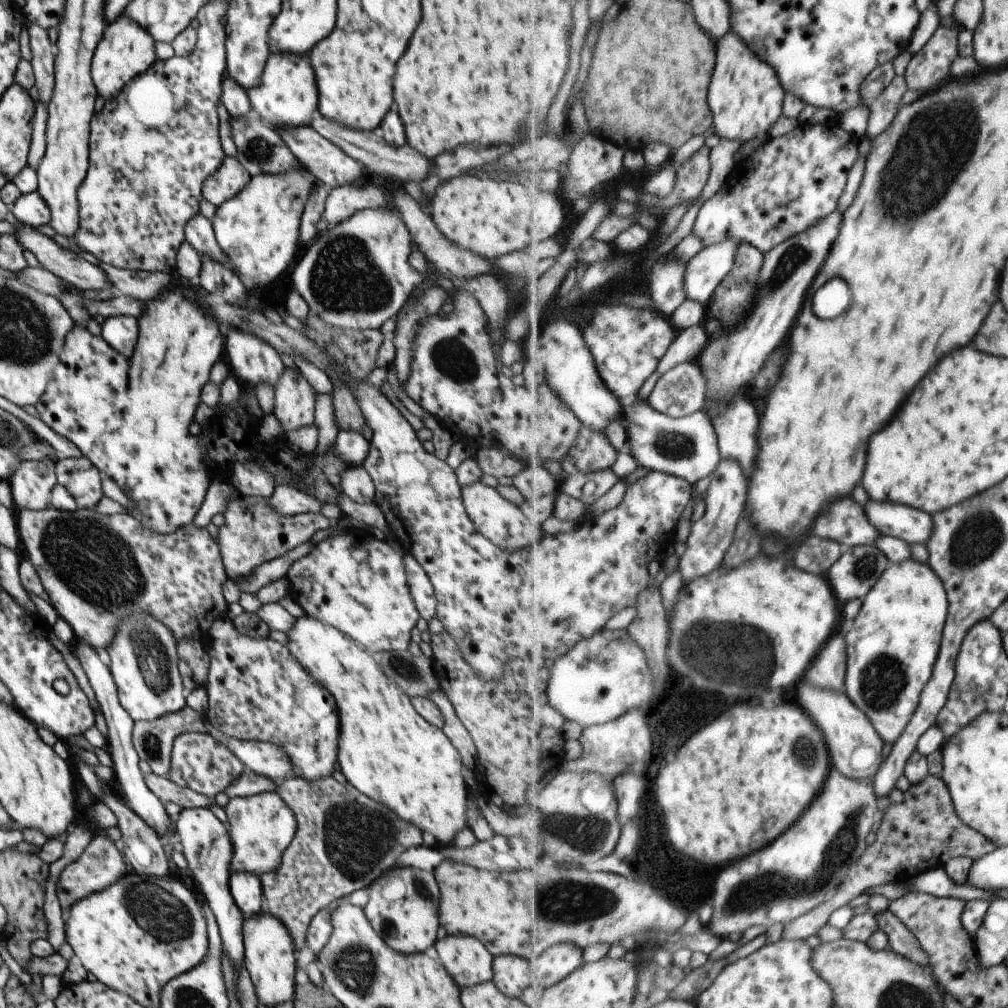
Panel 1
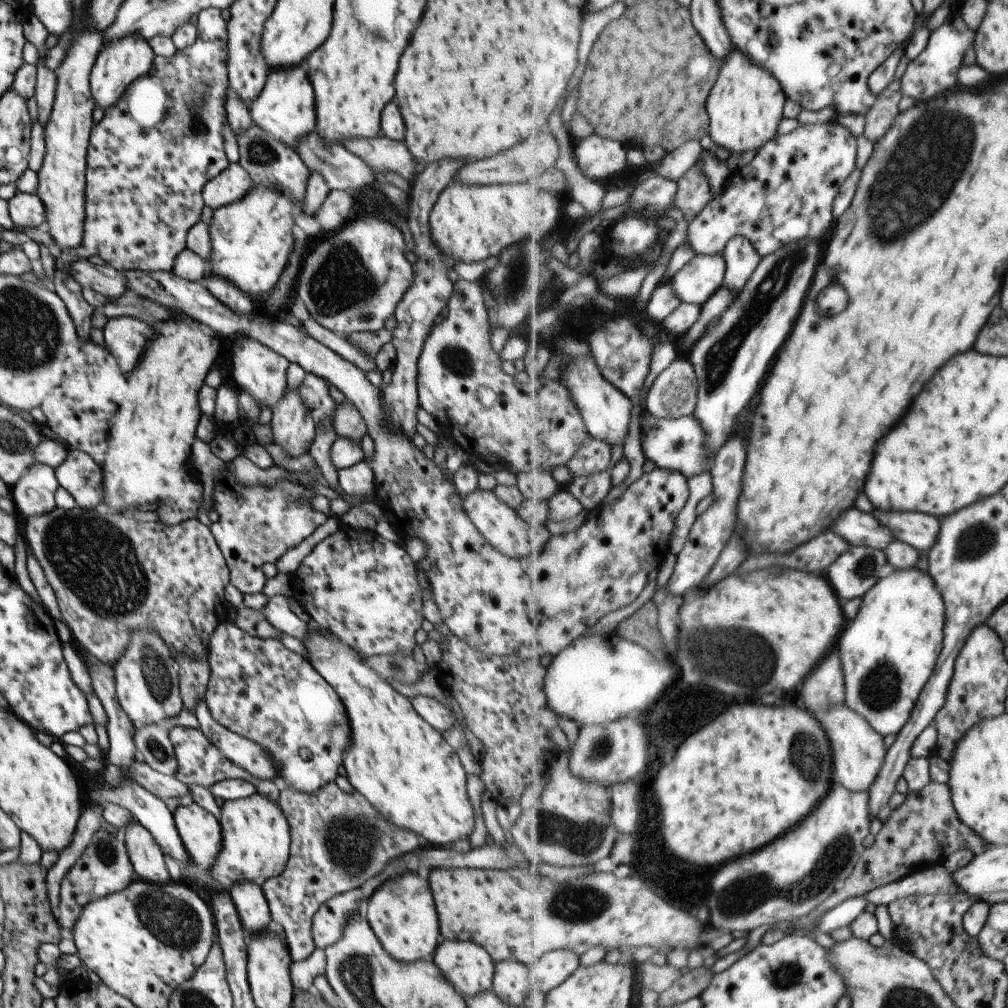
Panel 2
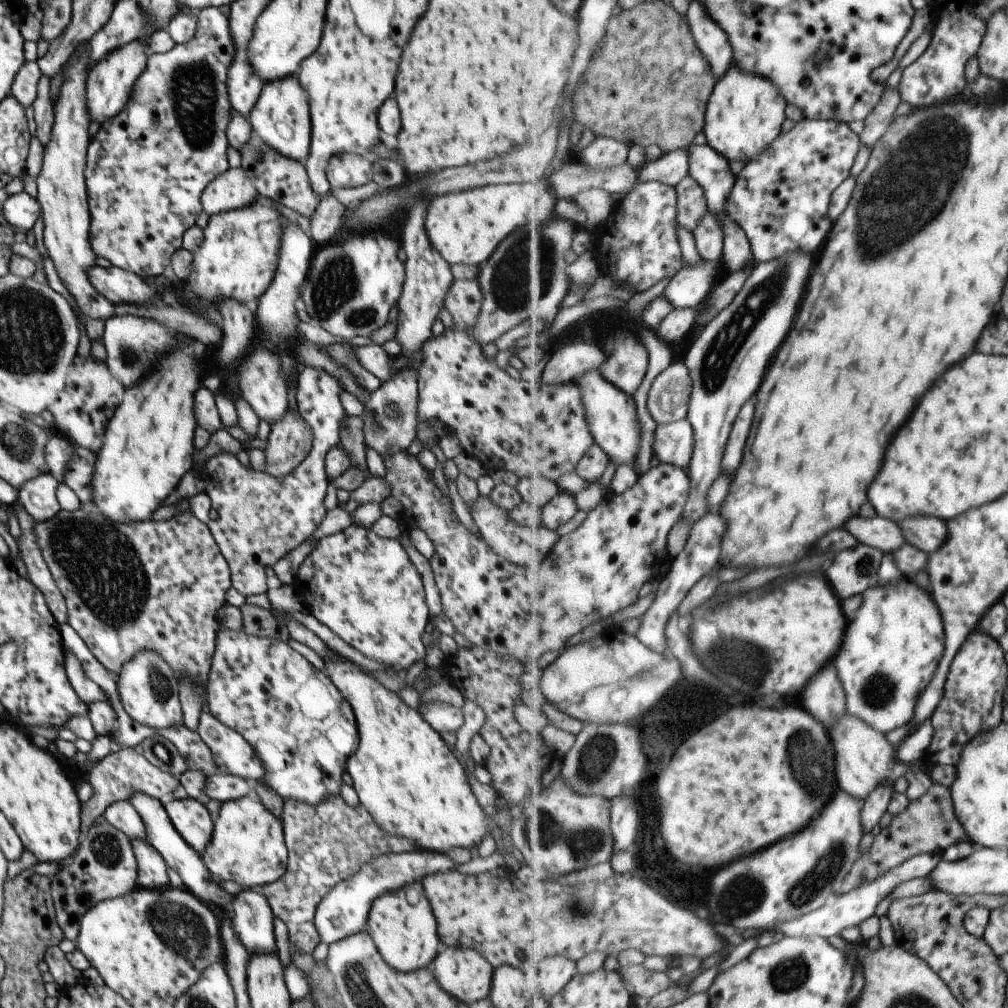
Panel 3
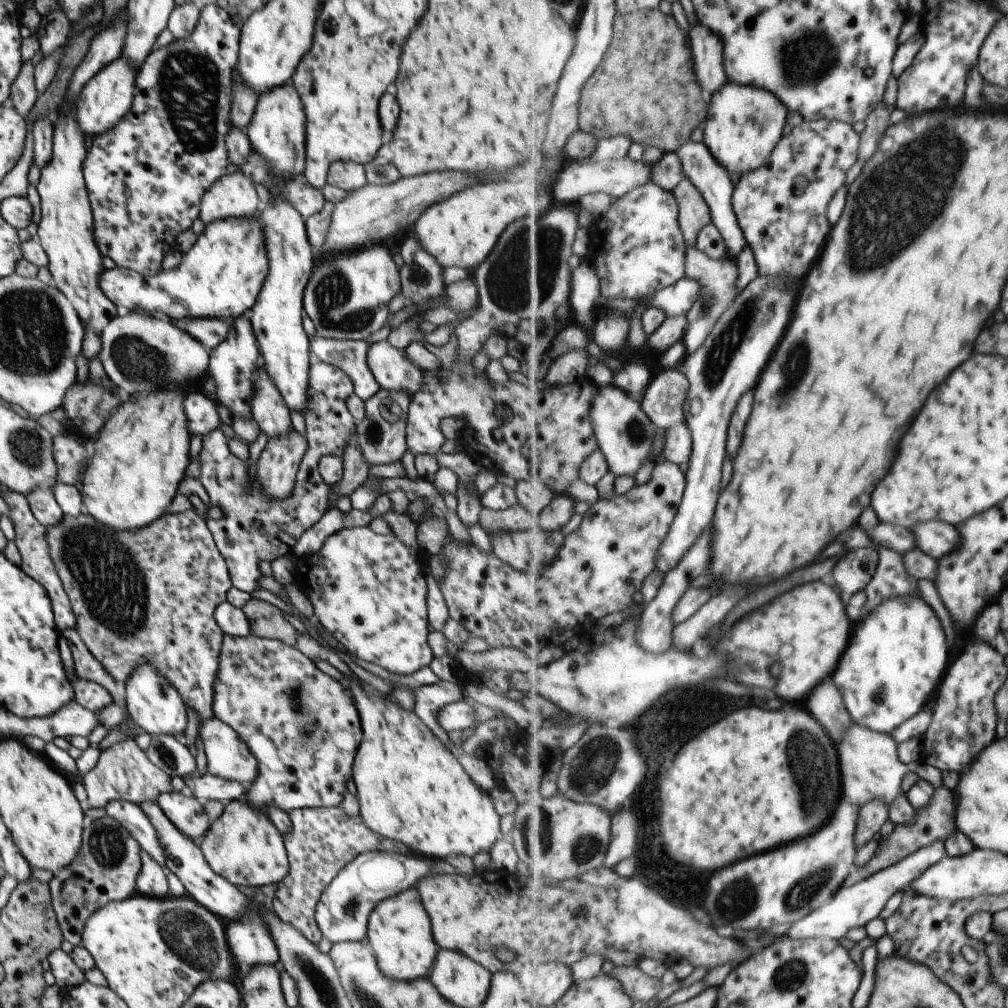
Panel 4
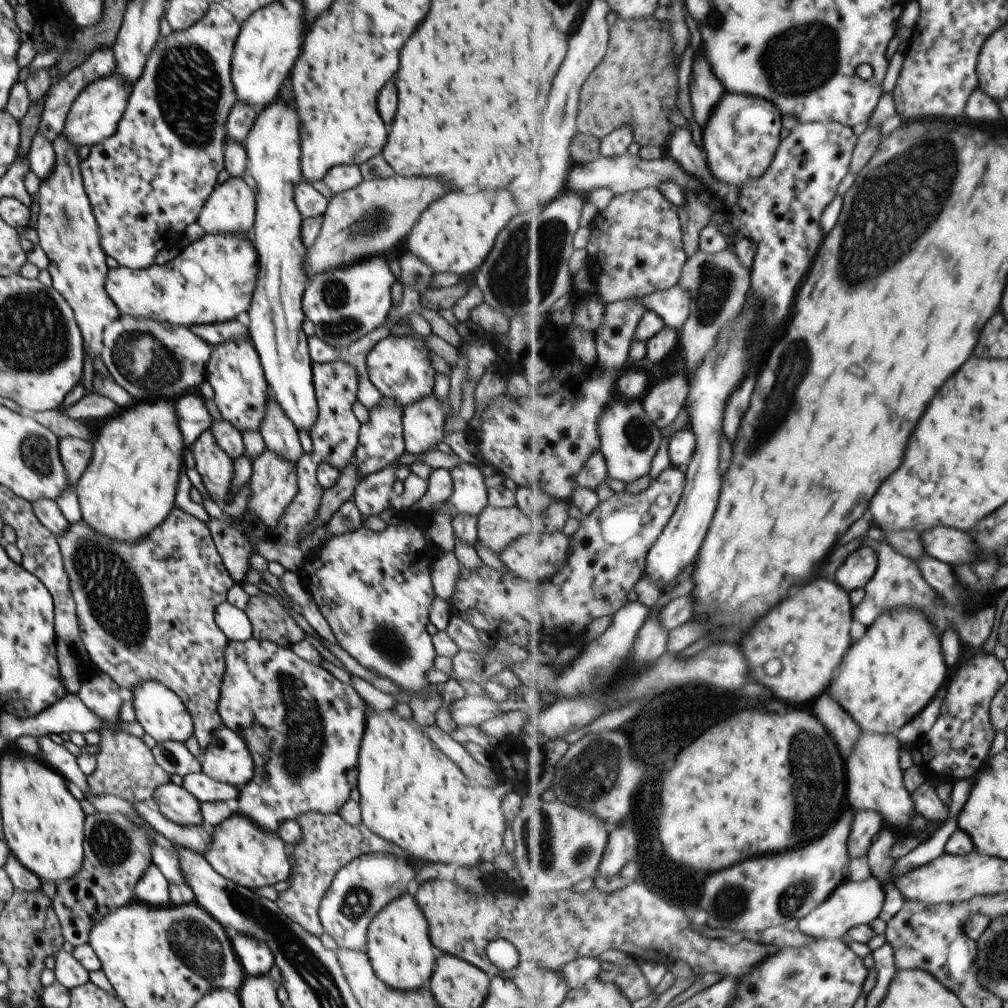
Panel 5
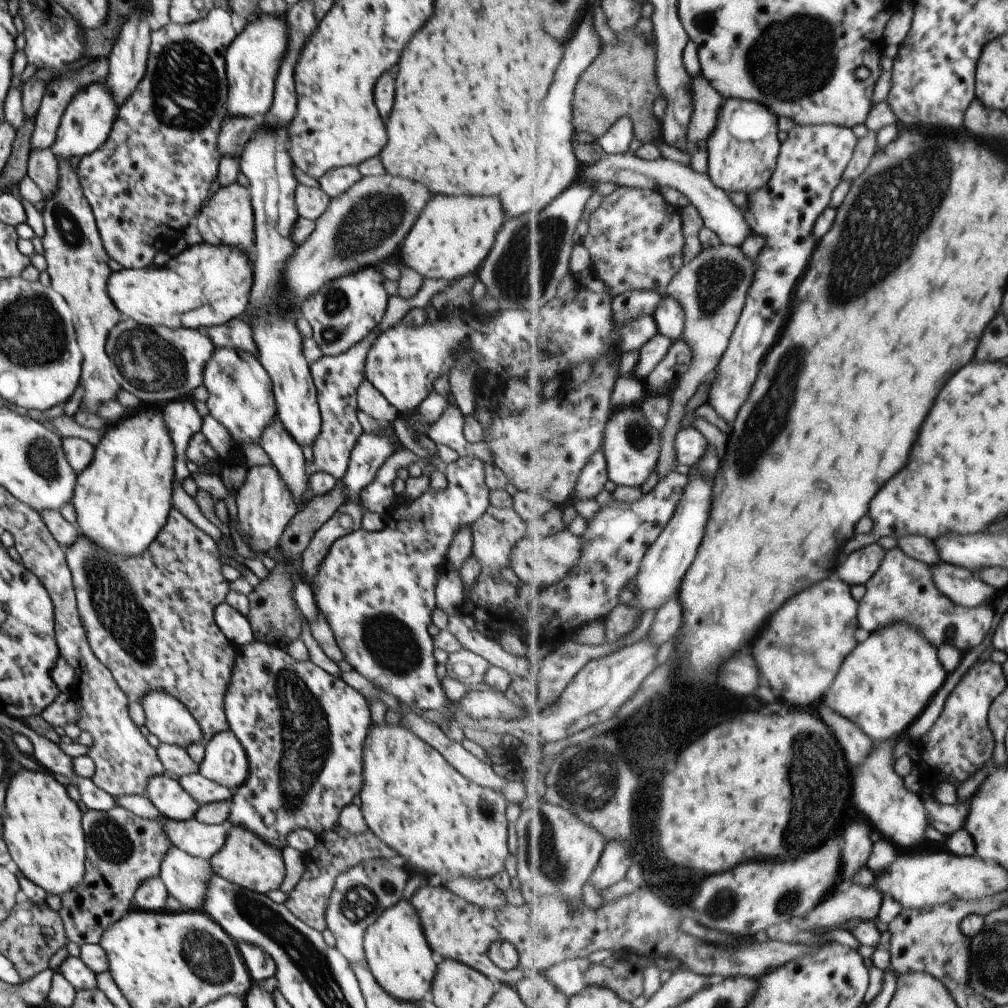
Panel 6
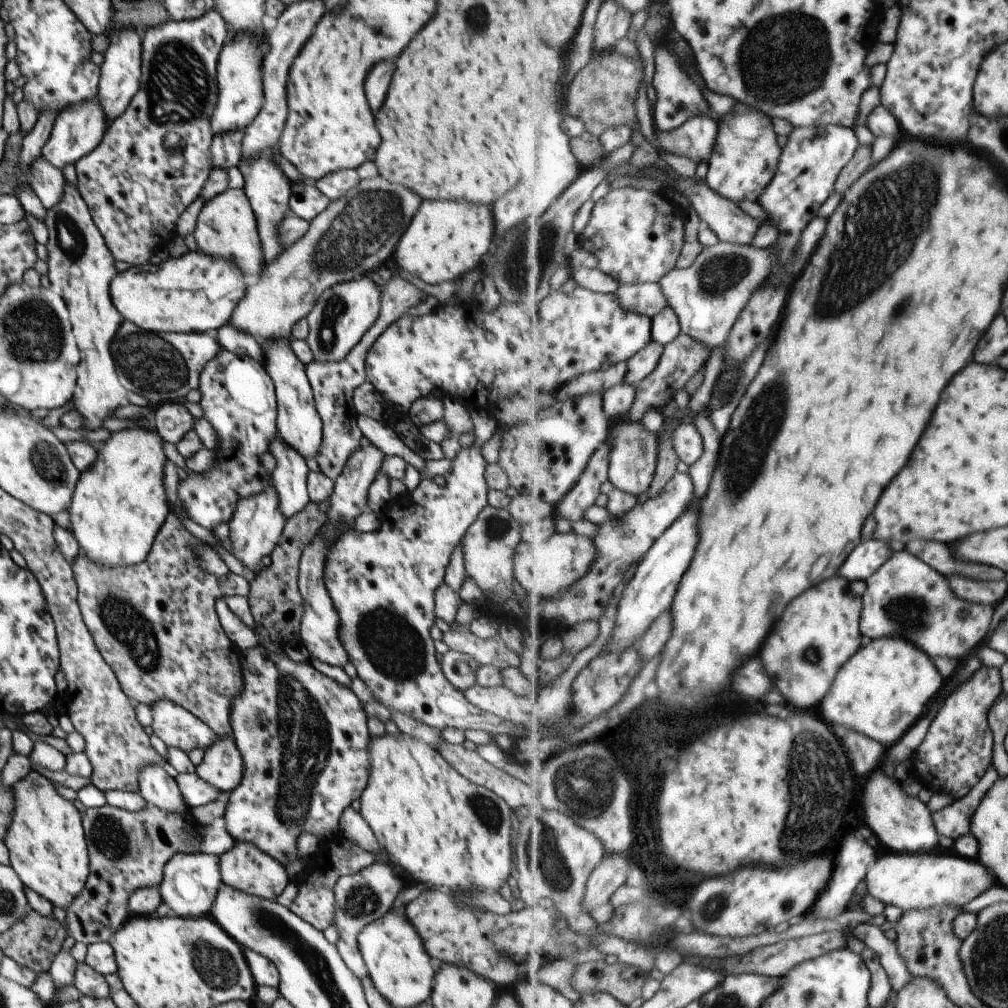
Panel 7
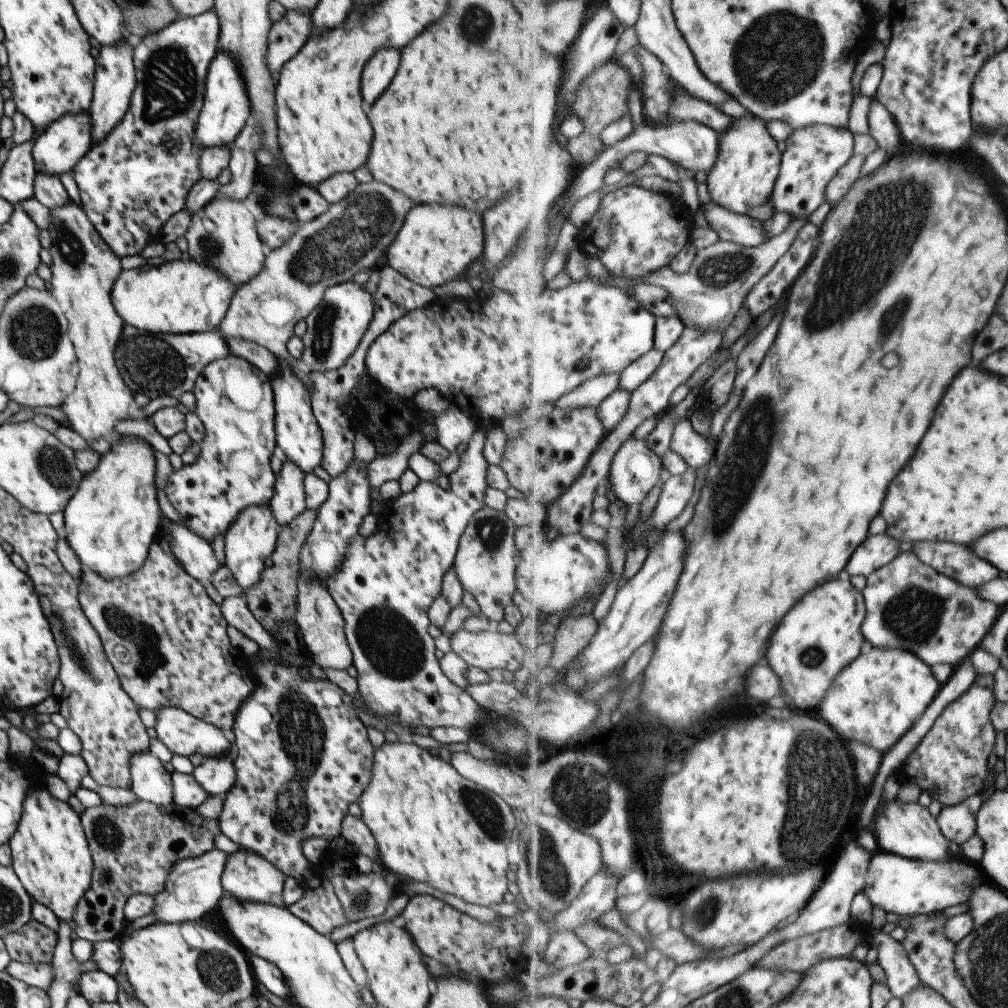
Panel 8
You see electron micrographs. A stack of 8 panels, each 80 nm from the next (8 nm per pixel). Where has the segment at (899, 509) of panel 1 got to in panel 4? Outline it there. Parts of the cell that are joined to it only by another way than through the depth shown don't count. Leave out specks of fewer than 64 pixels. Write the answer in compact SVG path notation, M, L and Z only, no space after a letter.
M941 520L920 522L912 526L911 532L916 546L937 560L960 547L961 538L957 528Z

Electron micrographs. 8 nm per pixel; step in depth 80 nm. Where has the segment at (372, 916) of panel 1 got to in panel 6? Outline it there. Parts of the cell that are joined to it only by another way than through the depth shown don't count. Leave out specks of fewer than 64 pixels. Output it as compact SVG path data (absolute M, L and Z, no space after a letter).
M399 899L367 926L362 949L372 977L397 1000L420 1001L425 990L430 988L437 958L425 940L419 917L409 900Z

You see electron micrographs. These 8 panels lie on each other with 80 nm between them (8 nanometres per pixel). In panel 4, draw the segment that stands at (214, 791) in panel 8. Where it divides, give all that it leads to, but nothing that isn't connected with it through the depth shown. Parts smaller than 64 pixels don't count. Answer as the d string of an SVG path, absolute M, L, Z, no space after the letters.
M215 717L198 726L206 758L206 772L248 786L257 776L258 766L241 737Z

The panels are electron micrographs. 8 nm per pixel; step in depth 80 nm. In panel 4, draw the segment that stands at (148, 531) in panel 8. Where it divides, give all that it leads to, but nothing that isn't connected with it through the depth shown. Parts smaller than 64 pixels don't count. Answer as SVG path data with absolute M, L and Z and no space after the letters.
M155 390L155 392L149 392L145 396L141 396L141 394L129 396L125 402L119 404L117 412L115 414L112 413L111 418L105 421L105 426L100 428L100 432L94 440L94 451L82 474L81 484L79 486L79 492L85 503L87 512L94 519L97 519L97 522L104 524L105 527L109 527L110 529L115 529L116 532L132 531L151 524L153 520L165 514L165 509L170 505L171 500L176 495L177 485L184 478L185 468L189 464L187 450L189 450L189 432L187 432L187 420L183 416L183 392L157 392Z

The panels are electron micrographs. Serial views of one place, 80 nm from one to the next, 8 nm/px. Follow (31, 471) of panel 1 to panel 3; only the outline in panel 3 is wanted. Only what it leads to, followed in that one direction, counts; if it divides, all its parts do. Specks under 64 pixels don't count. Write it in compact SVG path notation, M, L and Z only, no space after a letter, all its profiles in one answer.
M44 472L25 481L18 488L16 500L34 522L43 522L60 509L55 498L58 483L51 473Z

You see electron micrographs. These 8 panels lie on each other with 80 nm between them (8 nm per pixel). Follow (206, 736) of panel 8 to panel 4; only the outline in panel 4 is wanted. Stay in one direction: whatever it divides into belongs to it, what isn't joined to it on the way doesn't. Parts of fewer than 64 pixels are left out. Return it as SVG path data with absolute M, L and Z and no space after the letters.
M138 664L124 680L125 708L129 718L149 735L179 736L186 725L186 706L179 693L152 664Z

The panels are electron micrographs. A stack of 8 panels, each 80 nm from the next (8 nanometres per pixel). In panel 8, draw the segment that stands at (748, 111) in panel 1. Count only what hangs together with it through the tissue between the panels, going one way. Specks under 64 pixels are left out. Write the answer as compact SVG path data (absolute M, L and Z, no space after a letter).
M747 115L739 117L732 122L732 125L719 136L719 152L713 168L707 174L708 189L713 201L732 211L747 215L747 212L755 206L770 204L770 198L778 182L781 172L781 163L784 153L781 153L777 140L769 134L765 120L761 117Z

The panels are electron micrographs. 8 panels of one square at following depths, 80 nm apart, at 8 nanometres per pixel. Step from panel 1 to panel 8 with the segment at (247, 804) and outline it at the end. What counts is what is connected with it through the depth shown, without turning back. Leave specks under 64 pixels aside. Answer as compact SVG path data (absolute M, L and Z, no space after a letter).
M237 849L226 856L220 876L220 886L224 894L230 894L240 901L251 901L285 907L281 900L281 889L285 875L273 866L265 857L247 849Z

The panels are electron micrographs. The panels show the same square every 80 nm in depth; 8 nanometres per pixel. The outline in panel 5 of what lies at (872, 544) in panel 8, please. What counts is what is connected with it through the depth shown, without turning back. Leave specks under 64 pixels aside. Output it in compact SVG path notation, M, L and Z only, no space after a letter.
M860 546L847 557L837 572L837 582L851 594L854 590L865 589L875 576L879 564L877 550Z

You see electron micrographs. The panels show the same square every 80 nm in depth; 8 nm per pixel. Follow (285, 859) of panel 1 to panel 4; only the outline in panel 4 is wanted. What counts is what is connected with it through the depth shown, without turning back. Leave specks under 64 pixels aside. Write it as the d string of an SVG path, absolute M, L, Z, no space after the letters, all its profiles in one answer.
M341 805L325 807L303 807L287 811L291 830L282 834L288 860L287 874L276 883L271 898L273 912L281 922L293 927L310 943L317 945L321 938L314 919L314 908L333 877L344 869L356 856L369 851L405 854L407 848L395 840L373 832L360 817L348 815Z

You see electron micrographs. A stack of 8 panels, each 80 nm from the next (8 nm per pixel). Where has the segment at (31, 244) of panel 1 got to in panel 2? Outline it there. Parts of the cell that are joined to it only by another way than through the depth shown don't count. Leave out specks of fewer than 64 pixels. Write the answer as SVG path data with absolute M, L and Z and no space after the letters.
M88 259L77 260L69 264L68 272L82 289L90 288L93 292L103 295L107 300L120 297L129 290L124 285L122 272L109 265L95 265Z

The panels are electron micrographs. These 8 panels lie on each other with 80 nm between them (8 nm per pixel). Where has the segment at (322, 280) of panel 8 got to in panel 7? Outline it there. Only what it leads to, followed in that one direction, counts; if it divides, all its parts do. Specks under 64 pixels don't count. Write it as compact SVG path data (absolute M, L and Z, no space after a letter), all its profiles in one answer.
M379 174L357 181L351 190L339 198L330 200L323 212L308 221L308 231L296 243L285 247L278 257L265 265L257 283L246 287L241 302L233 310L229 320L231 326L251 334L259 344L263 340L289 338L285 334L289 334L291 326L312 309L317 297L327 287L363 277L392 256L402 232L405 232L411 216L419 208L419 202L421 200L419 196L415 196L415 192L409 192L409 188L403 188L401 184L391 184L379 178Z

